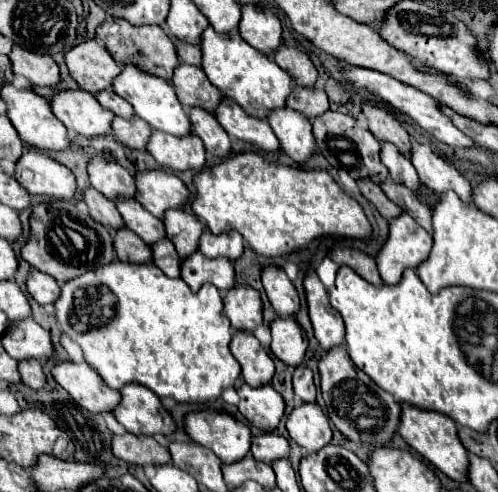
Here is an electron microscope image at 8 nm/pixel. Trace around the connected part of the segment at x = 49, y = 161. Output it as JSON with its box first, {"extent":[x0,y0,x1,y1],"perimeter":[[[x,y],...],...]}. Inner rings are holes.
{"extent":[14,152,74,198],"perimeter":[[[26,152],[16,162],[14,178],[30,192],[52,198],[74,198],[74,174],[46,152]]]}

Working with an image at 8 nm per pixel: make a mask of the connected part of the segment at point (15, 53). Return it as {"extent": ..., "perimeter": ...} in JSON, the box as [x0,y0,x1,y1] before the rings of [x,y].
{"extent":[8,44,60,88],"perimeter":[[[14,44],[8,58],[10,58],[14,74],[28,78],[30,84],[34,86],[54,88],[60,82],[58,64],[48,54],[38,54]]]}

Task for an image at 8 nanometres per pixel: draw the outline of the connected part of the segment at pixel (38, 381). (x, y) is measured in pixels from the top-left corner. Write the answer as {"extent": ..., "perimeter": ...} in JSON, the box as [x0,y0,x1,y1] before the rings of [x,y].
{"extent":[18,358,46,390],"perimeter":[[[28,358],[28,360],[22,360],[18,362],[18,372],[20,372],[20,378],[26,386],[34,388],[34,390],[40,390],[44,384],[46,384],[46,378],[42,374],[42,366],[38,360],[34,358]]]}

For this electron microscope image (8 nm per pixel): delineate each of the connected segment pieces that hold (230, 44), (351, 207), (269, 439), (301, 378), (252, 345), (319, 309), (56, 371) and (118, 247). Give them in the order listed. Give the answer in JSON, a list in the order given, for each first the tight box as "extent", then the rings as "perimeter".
[{"extent":[200,26,292,120],"perimeter":[[[208,26],[204,28],[200,38],[202,70],[224,96],[232,98],[248,114],[260,120],[266,120],[270,110],[286,106],[286,98],[292,90],[292,78],[278,64],[274,64],[274,60],[270,60],[260,50],[248,46],[248,42],[244,42],[238,32],[216,34],[214,28]]]},{"extent":[192,152,372,256],"perimeter":[[[242,152],[242,154],[234,154],[226,158],[222,164],[196,172],[194,184],[196,184],[196,198],[192,200],[192,210],[200,220],[206,222],[208,230],[212,234],[218,234],[220,230],[228,230],[228,226],[232,226],[244,236],[244,240],[260,256],[290,254],[322,234],[366,238],[372,232],[372,226],[362,206],[352,196],[344,194],[342,188],[334,182],[334,178],[326,170],[320,170],[320,168],[302,170],[294,166],[268,162],[256,152]]]},{"extent":[250,432,290,464],"perimeter":[[[266,432],[266,434],[260,434],[260,436],[252,438],[250,452],[256,460],[270,464],[274,460],[288,458],[290,456],[290,446],[288,446],[288,440],[284,436]]]},{"extent":[292,364,316,402],"perimeter":[[[304,364],[296,366],[294,376],[292,376],[292,384],[294,384],[294,392],[300,400],[304,402],[314,402],[316,400],[316,386],[312,380],[312,370]]]},{"extent":[230,330,274,388],"perimeter":[[[236,330],[230,342],[230,350],[234,358],[240,362],[242,376],[250,386],[256,388],[272,380],[274,362],[252,334]]]},{"extent":[304,268,344,350],"perimeter":[[[312,268],[306,272],[304,290],[314,336],[320,342],[322,350],[344,344],[344,322],[340,322],[340,314],[336,314],[336,310],[328,306],[328,292]]]},{"extent":[52,362,120,414],"perimeter":[[[58,362],[52,366],[52,376],[80,406],[94,414],[112,412],[120,402],[120,392],[108,388],[88,362]]]},{"extent":[112,226,152,264],"perimeter":[[[122,226],[120,230],[112,230],[112,242],[114,242],[116,256],[122,262],[146,264],[152,258],[150,246],[144,244],[142,238],[136,236],[136,234],[132,234],[132,230],[128,230],[126,226]]]}]

